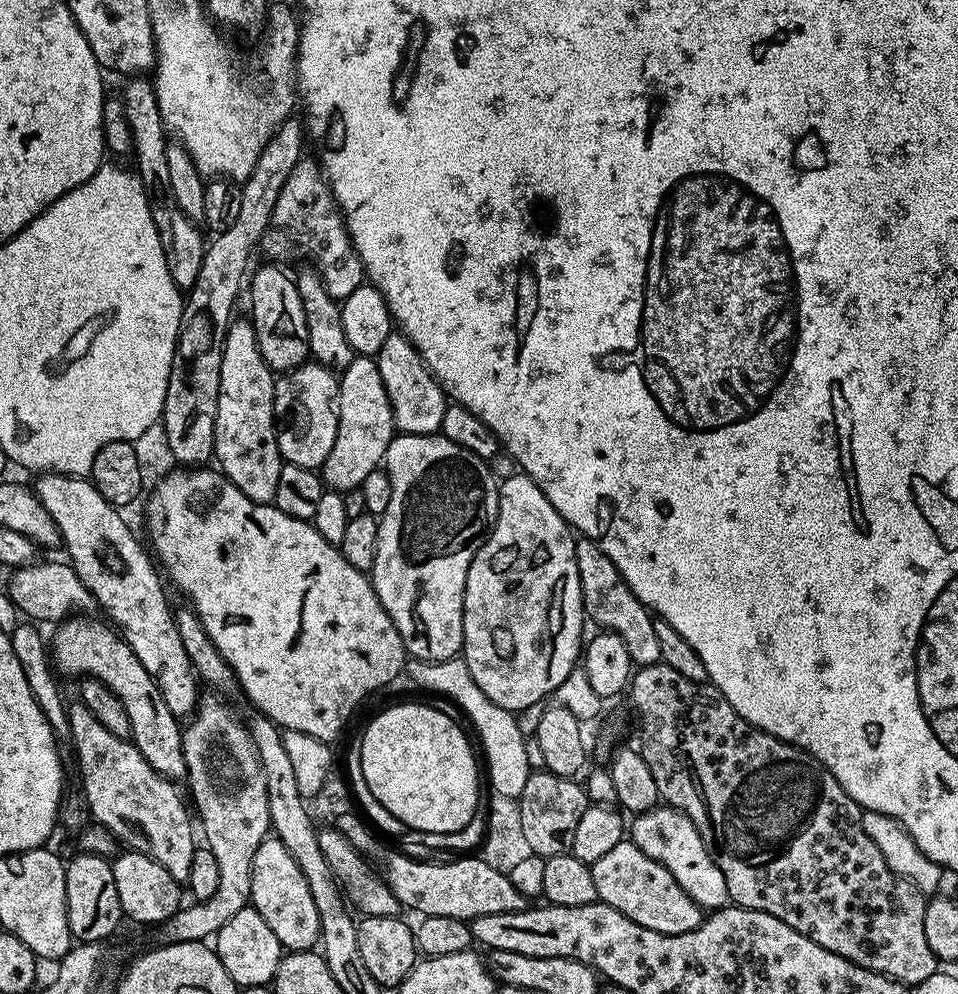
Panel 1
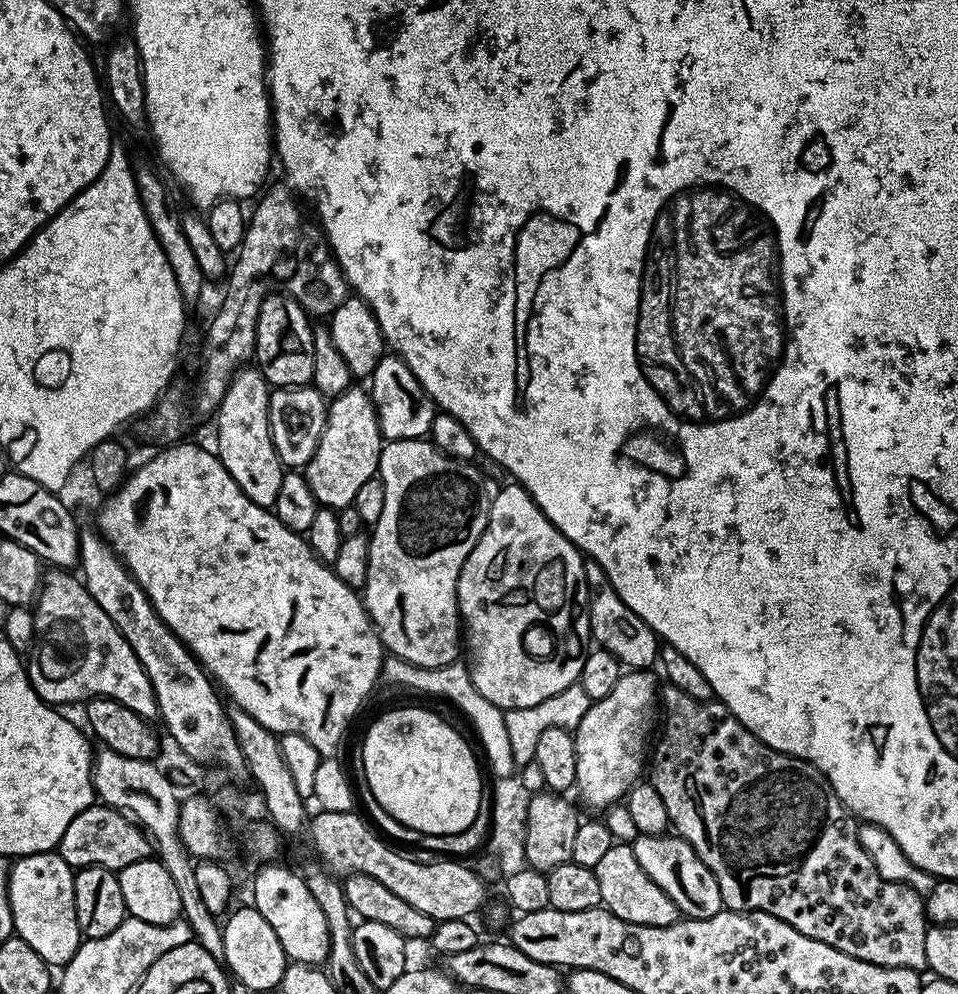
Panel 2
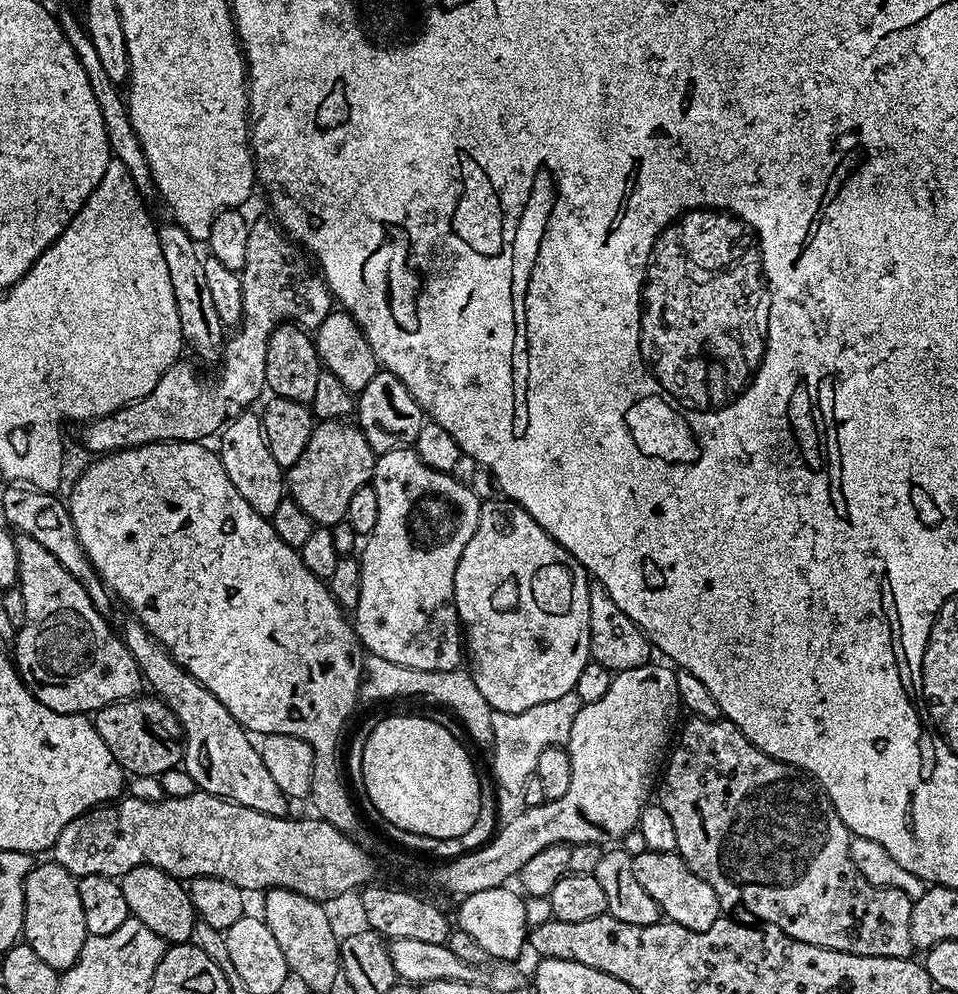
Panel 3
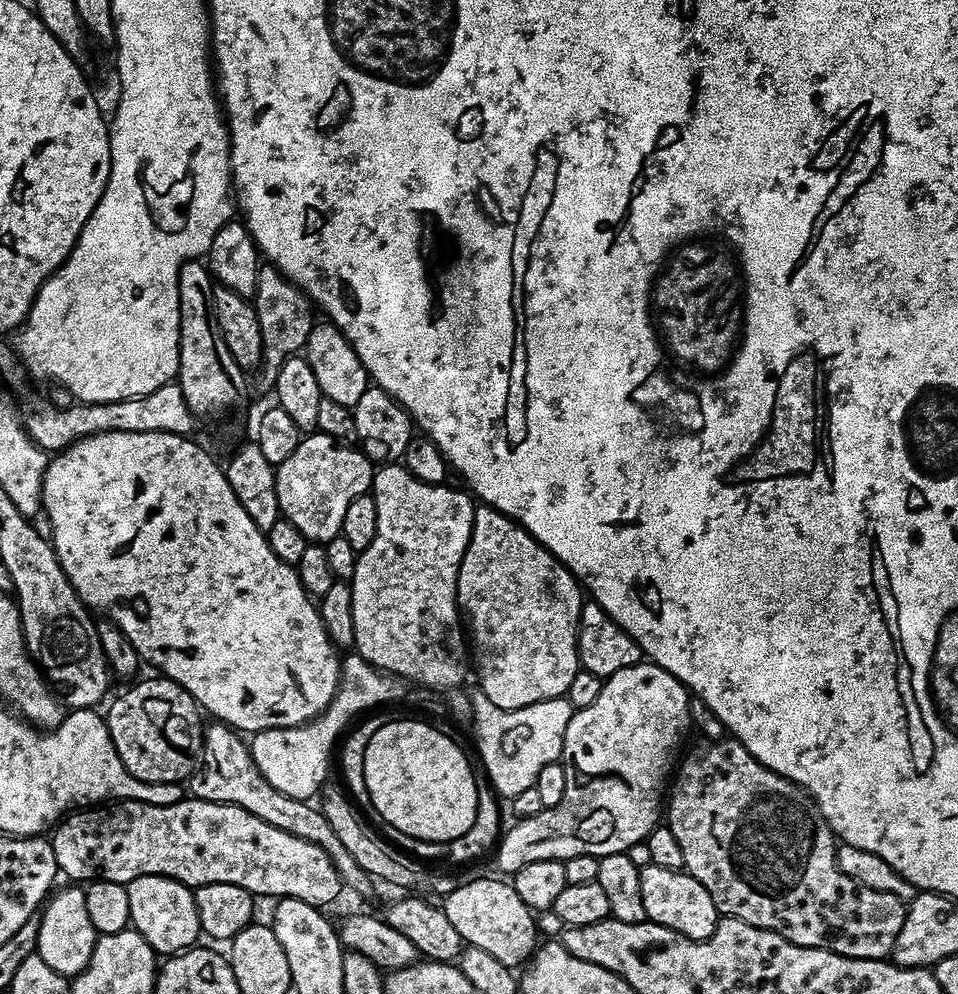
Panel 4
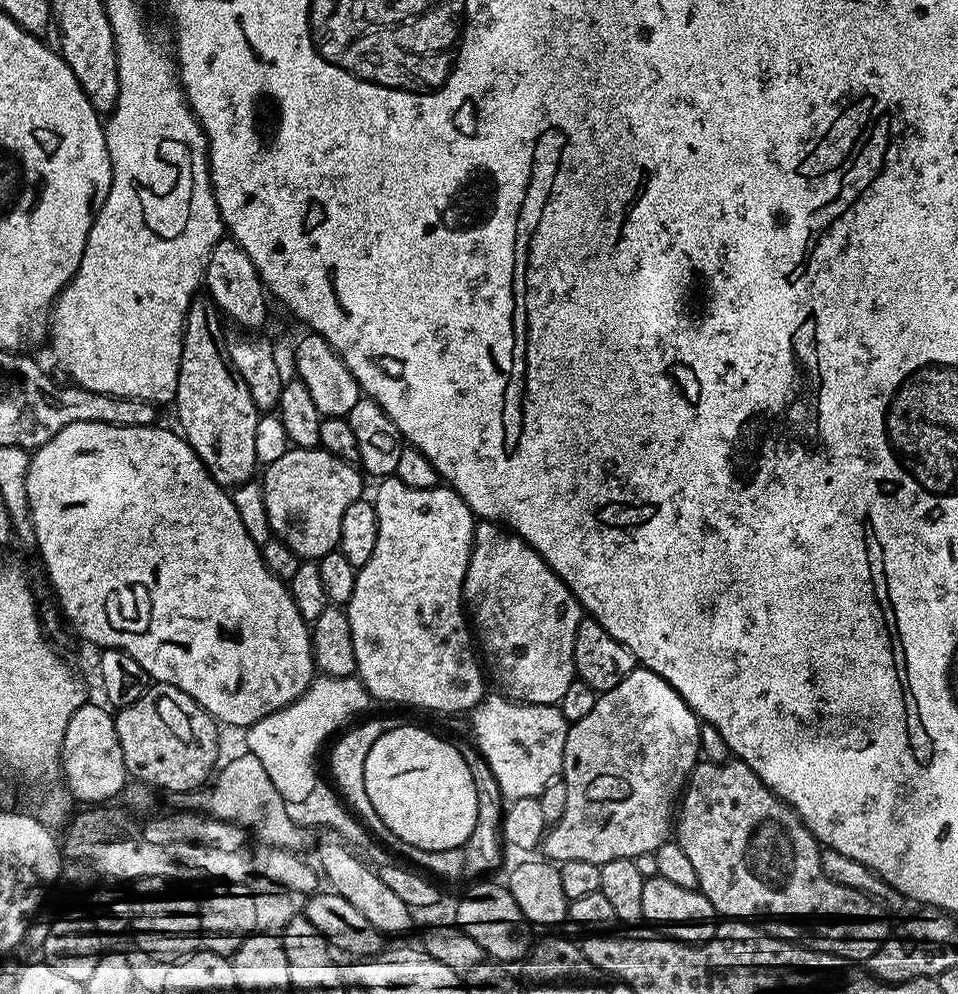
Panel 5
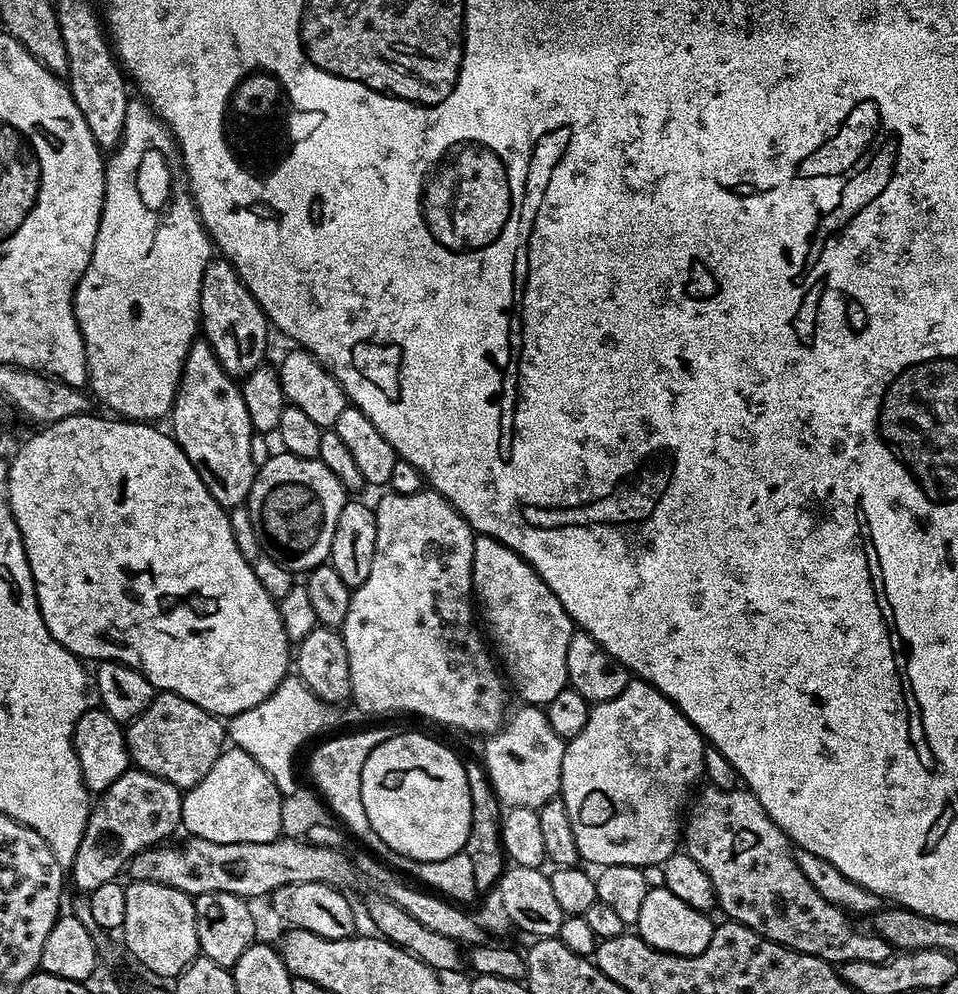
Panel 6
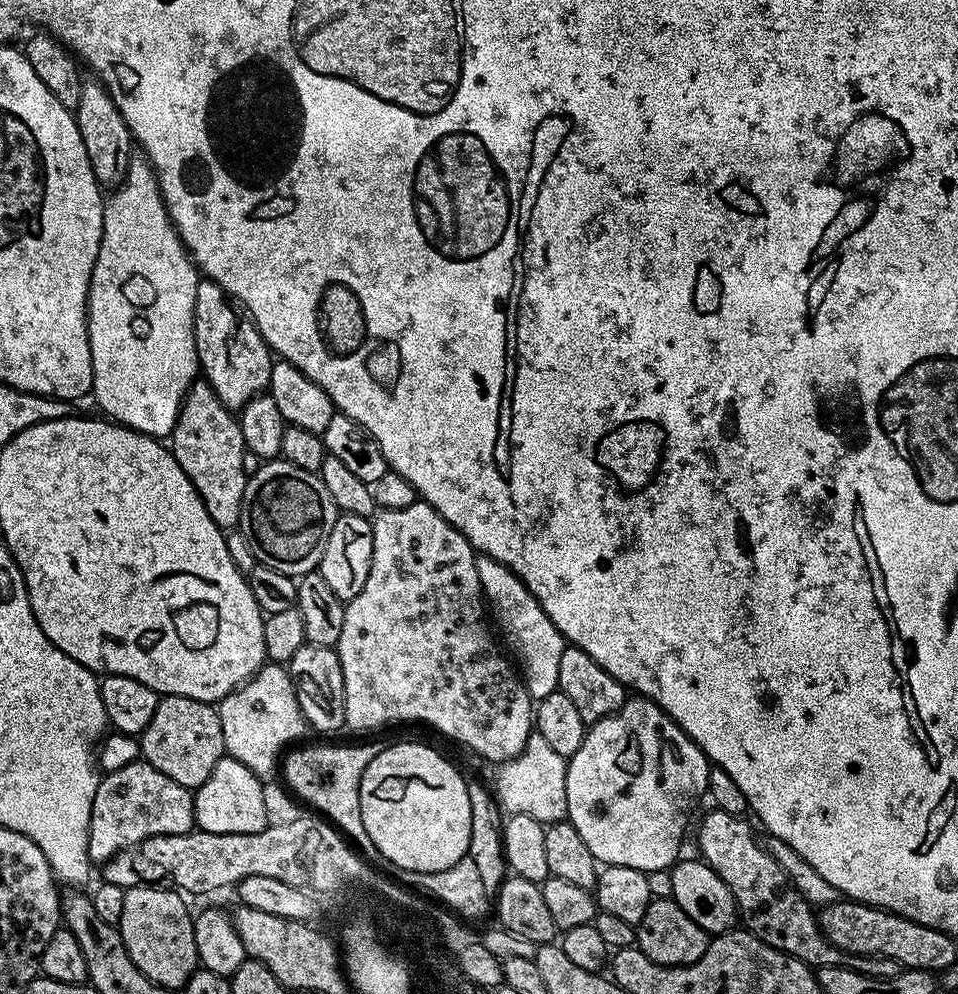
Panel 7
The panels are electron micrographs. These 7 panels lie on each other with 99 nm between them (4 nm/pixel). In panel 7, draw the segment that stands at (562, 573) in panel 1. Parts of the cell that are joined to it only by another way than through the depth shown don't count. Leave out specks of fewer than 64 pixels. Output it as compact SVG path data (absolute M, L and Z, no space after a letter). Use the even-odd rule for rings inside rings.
M477 555L478 582L484 591L484 598L491 615L500 619L500 628L504 631L506 639L512 643L516 651L515 659L518 661L518 671L523 679L526 690L533 701L546 698L546 694L557 691L558 665L562 658L562 650L566 646L564 635L550 622L546 610L530 594L530 590L518 579L502 562L489 556ZM493 612L493 613L492 613ZM520 659L520 664L519 660Z

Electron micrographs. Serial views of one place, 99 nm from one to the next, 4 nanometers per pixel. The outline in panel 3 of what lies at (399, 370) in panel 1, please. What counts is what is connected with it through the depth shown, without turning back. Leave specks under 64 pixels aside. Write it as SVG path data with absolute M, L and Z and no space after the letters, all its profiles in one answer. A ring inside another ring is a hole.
M378 370L358 394L354 416L366 442L370 442L372 451L377 454L415 445L418 430L422 430L426 422L414 394L410 394L408 387L393 372L383 370Z

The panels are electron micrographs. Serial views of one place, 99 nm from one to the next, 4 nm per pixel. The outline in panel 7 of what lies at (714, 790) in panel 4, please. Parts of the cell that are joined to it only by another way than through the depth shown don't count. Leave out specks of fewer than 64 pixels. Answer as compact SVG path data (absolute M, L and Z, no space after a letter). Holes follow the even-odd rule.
M711 810L704 816L704 821L700 824L700 852L705 864L711 866L726 882L730 894L734 894L736 899L736 910L743 927L752 932L762 942L766 942L771 948L777 948L779 952L790 954L798 958L803 964L811 966L813 969L825 968L826 966L846 966L846 970L858 970L858 974L866 974L870 978L894 978L902 969L894 958L885 956L859 956L838 950L820 933L820 922L813 905L807 904L802 898L802 894L796 892L796 888L786 878L782 866L764 848L763 843L756 840L757 829L747 824L747 819L731 816L719 810Z

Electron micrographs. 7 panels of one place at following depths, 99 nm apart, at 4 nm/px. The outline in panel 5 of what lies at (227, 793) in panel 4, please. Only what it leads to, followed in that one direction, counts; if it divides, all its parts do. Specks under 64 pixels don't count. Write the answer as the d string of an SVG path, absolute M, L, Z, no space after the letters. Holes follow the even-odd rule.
M328 840L319 845L318 853L320 852L320 864L318 863L319 871L328 879L327 887L333 892L337 892L342 898L346 898L346 902L350 902L350 906L355 906L362 915L370 922L370 926L374 926L385 937L400 936L403 932L408 932L412 928L413 909L404 905L402 900L398 898L382 882L379 871L367 868L351 847L345 843Z

